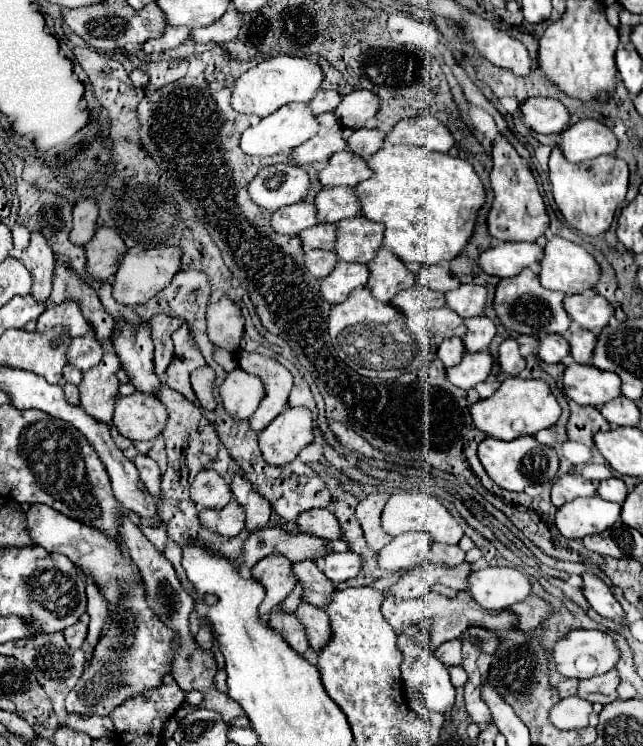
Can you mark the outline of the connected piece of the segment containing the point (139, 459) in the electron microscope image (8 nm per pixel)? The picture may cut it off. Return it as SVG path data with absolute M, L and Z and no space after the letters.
M137 454L131 462L137 466L137 470L139 470L139 474L141 474L141 480L143 480L143 484L147 486L147 490L149 490L155 498L159 498L161 472L159 472L157 462L151 460L151 458L145 456L145 454Z

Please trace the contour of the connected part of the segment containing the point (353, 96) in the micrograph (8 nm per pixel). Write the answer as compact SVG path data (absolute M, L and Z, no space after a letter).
M355 90L347 96L343 96L339 108L335 108L335 116L345 128L355 130L355 128L365 126L365 122L377 114L379 106L381 106L381 102L373 92Z

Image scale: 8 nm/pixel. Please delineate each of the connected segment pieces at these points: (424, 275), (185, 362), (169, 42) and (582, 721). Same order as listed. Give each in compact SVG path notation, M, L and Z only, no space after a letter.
M437 264L437 266L423 266L421 272L417 274L417 286L427 286L431 290L439 292L449 292L461 286L459 278L451 274L447 264Z
M183 324L173 334L173 342L175 342L175 354L167 368L167 386L183 394L189 402L197 402L197 396L189 384L189 374L195 368L205 366L205 358L193 340L189 324Z
M169 26L167 32L165 32L161 38L157 38L157 40L147 40L147 42L143 44L143 50L145 50L147 54L151 54L151 52L163 52L163 50L169 50L169 48L177 48L177 46L181 46L185 40L189 40L189 36L191 36L191 30L189 30L189 28Z
M569 696L551 708L551 722L563 730L585 728L589 724L591 712L593 712L593 704L589 704L579 696Z

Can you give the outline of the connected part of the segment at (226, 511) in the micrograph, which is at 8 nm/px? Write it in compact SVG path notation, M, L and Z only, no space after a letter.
M235 498L223 508L205 508L199 512L203 526L217 530L223 536L237 536L245 528L245 510Z

